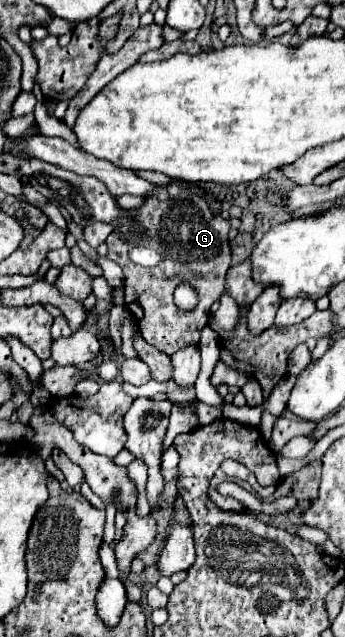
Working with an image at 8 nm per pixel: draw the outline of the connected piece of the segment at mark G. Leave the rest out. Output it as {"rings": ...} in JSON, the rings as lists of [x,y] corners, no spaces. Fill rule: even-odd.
{"rings":[[[179,180],[169,186],[157,186],[155,194],[145,198],[145,204],[137,208],[137,222],[145,224],[147,230],[155,234],[151,246],[157,246],[159,254],[163,256],[159,266],[143,268],[133,264],[127,254],[127,244],[123,244],[115,232],[107,238],[107,258],[123,268],[125,304],[139,324],[141,336],[147,344],[155,346],[167,356],[193,344],[193,333],[205,326],[205,318],[208,324],[211,304],[221,298],[225,274],[231,262],[231,248],[227,240],[229,222],[215,216],[209,210],[209,200],[191,194],[187,186],[187,182]],[[151,214],[163,214],[161,222],[153,222]],[[183,282],[189,282],[195,290],[199,290],[199,304],[191,312],[179,312],[173,302],[173,292],[177,284]]]}

